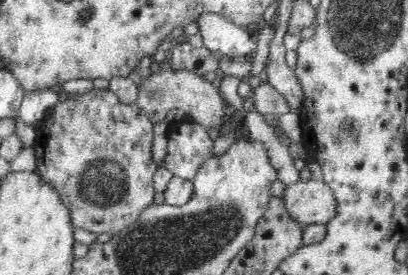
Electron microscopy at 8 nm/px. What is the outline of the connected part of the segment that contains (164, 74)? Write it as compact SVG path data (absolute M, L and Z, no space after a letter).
M168 63L162 66L160 72L153 74L149 82L139 86L136 104L147 113L153 125L166 120L166 114L172 108L181 108L193 122L207 130L214 128L220 133L226 131L229 126L227 120L230 112L226 107L226 101L219 95L219 90L203 76L197 76L192 71L172 71Z

